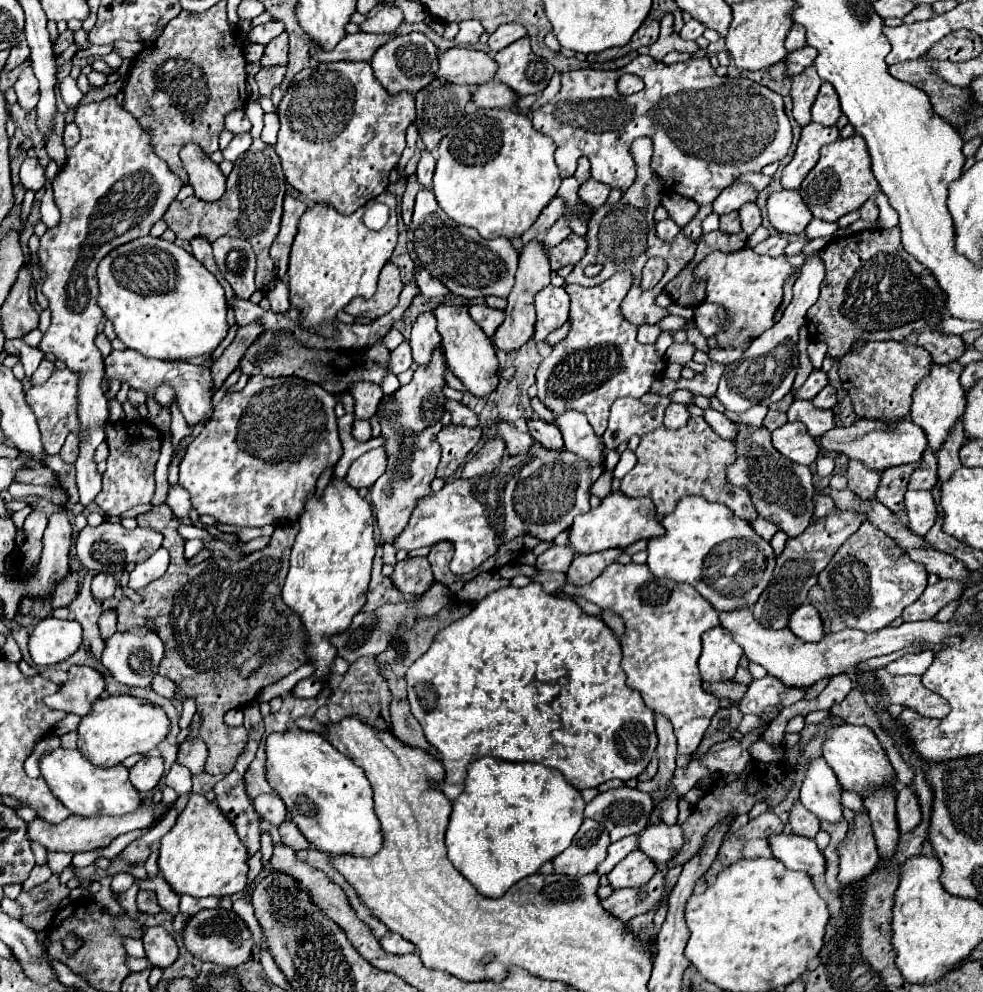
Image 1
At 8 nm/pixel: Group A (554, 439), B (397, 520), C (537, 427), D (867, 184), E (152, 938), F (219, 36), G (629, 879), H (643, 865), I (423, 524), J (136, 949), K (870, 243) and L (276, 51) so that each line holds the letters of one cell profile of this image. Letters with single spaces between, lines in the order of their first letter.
A C
B
D
E
F
G H
I
J
K
L

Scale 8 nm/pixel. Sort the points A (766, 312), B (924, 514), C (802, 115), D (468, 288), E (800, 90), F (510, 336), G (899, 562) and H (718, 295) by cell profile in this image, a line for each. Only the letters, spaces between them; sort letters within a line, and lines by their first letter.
A H
B
C E
D
F
G

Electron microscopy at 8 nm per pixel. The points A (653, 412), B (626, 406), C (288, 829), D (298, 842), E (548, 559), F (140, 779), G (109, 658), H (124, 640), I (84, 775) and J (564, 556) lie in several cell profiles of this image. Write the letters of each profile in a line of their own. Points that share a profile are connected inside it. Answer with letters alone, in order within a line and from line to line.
A B
C D
E J
F
G H
I

